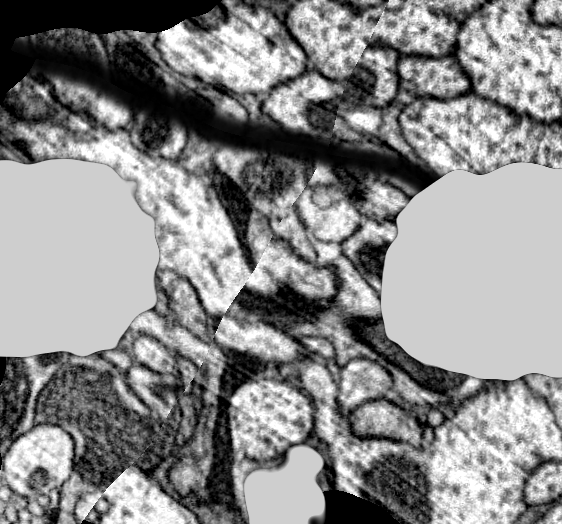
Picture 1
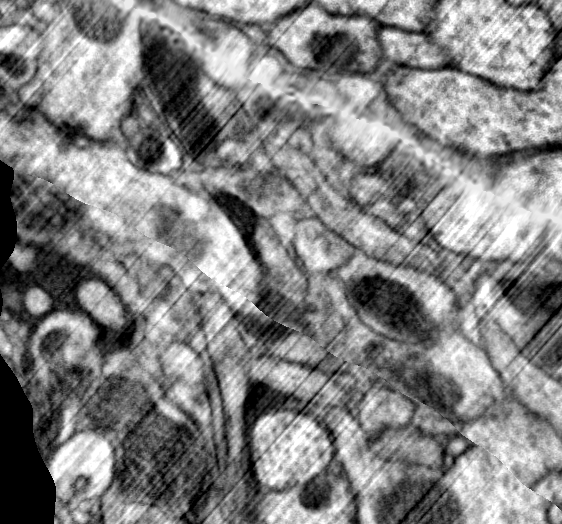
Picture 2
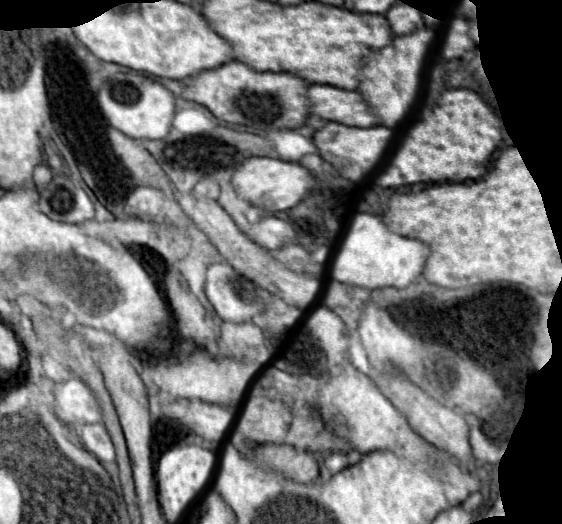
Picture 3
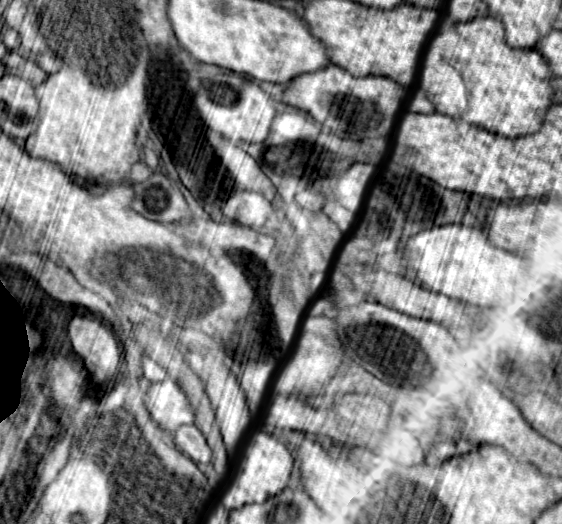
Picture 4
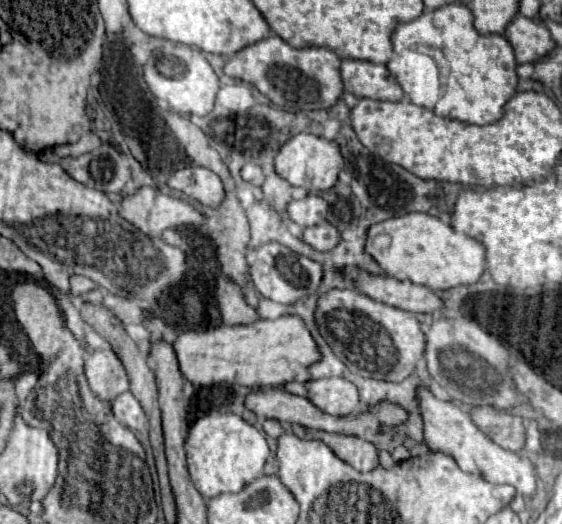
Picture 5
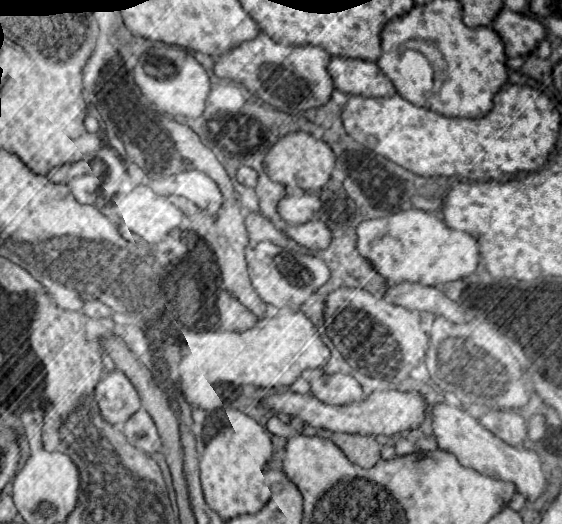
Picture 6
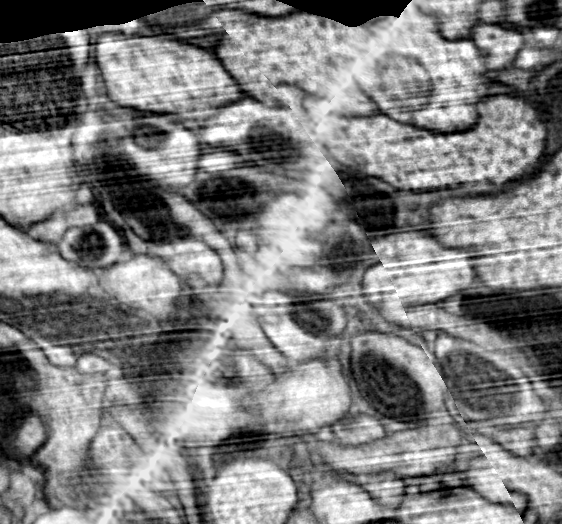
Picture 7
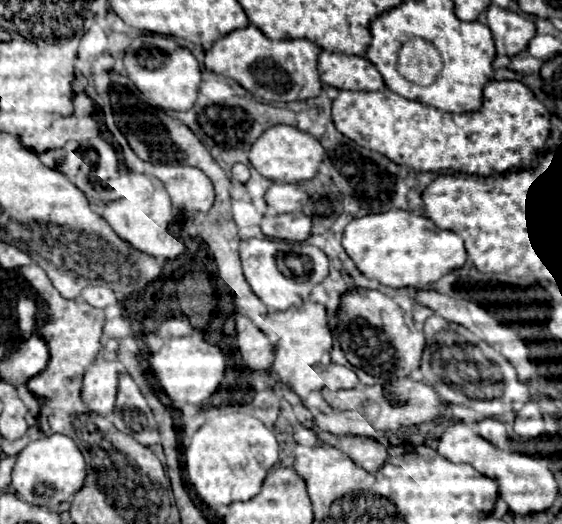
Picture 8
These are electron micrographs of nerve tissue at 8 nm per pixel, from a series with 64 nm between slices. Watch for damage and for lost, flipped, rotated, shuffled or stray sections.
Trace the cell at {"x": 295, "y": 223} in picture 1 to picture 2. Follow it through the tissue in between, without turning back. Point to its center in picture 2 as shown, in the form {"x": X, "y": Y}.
{"x": 275, "y": 258}

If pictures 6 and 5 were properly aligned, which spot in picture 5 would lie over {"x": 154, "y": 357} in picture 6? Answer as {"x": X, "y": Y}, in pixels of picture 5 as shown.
{"x": 141, "y": 335}

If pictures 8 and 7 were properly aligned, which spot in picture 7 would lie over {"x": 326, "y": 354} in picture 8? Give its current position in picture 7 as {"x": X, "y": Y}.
{"x": 354, "y": 404}

